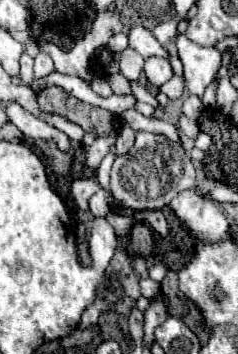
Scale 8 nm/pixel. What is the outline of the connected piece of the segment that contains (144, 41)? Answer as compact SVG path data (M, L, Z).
M133 26L129 28L127 34L135 34L135 40L133 40L133 48L143 56L143 58L149 58L149 56L163 56L167 58L167 52L165 48L157 42L157 38L143 26Z

